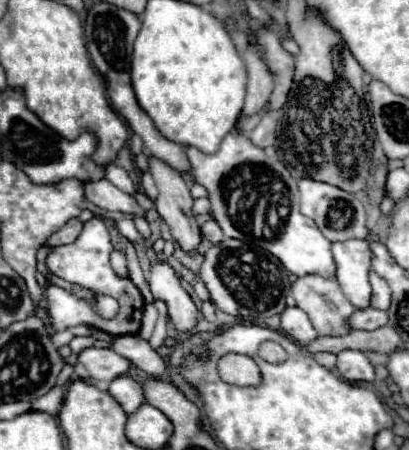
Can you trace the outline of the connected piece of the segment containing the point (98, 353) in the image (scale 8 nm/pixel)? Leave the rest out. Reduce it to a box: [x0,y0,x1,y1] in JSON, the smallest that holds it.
[77,348,131,382]

